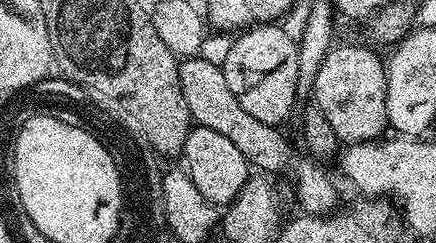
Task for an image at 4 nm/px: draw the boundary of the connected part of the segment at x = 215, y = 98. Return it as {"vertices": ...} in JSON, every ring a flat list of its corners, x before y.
{"vertices":[[188,56,179,64,180,84,183,85,184,100,196,126,209,128,228,137,239,148,239,153,249,162,250,168,268,173,270,176,281,175,286,171,293,178,293,191,297,194,300,210,307,215,327,215,334,210,337,203,337,187,333,179,324,171,325,167,314,158,294,149,279,133,280,128,274,124,256,120,244,109,228,86,224,68,203,56]]}

